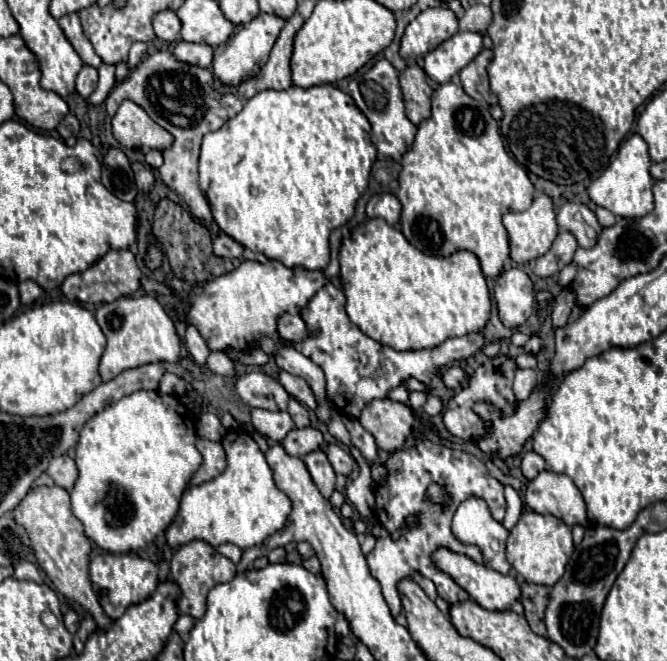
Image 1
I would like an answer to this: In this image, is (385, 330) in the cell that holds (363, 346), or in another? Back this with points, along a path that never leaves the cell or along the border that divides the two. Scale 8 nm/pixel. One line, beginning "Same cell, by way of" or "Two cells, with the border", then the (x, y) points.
Two cells, with the border (346, 310), (350, 320), (366, 336), (373, 338), (376, 342), (390, 346), (390, 348), (394, 348), (397, 351), (420, 350)

